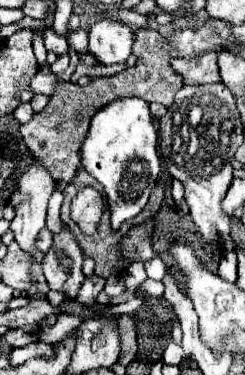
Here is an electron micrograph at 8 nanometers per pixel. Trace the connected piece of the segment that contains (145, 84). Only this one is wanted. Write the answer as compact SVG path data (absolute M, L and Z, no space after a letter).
M140 28L136 32L136 36L134 36L132 50L138 56L138 62L134 66L130 66L130 68L126 68L126 70L122 70L122 72L118 72L118 74L114 74L110 78L94 78L86 86L78 86L78 84L72 84L72 82L60 84L58 90L54 92L54 96L50 98L48 106L42 112L34 114L30 122L20 126L20 136L22 136L22 140L26 140L26 148L30 150L34 160L38 164L42 164L50 172L50 176L56 182L66 182L68 184L68 182L74 180L74 176L76 176L76 172L80 168L80 146L86 140L90 118L96 114L96 110L106 106L106 102L112 102L114 98L122 98L126 94L134 94L134 96L146 100L146 102L160 102L166 108L170 108L174 94L182 88L182 78L178 78L174 72L170 72L170 54L168 54L170 52L170 44L168 44L168 40L164 36L160 36L152 28Z

